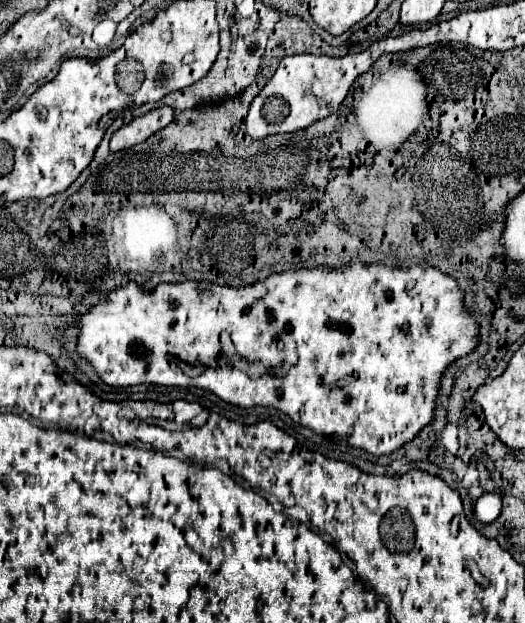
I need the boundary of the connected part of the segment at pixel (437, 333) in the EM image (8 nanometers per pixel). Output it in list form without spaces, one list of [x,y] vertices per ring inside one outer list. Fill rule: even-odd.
[[[356,262],[356,264],[350,264],[350,266],[346,266],[346,268],[342,268],[342,270],[330,270],[330,268],[314,268],[314,270],[306,270],[306,268],[302,268],[302,270],[296,270],[296,272],[282,272],[282,274],[270,274],[264,282],[260,282],[260,300],[258,300],[258,304],[254,306],[252,304],[252,300],[250,302],[246,302],[244,300],[244,304],[240,302],[240,298],[236,298],[234,294],[238,294],[240,290],[232,290],[232,288],[224,288],[224,286],[214,286],[214,284],[200,284],[200,282],[182,282],[182,284],[158,284],[152,292],[146,292],[146,290],[142,290],[138,284],[134,284],[134,282],[128,282],[126,286],[120,286],[120,288],[116,288],[116,290],[112,290],[110,292],[110,296],[108,296],[108,302],[102,302],[102,304],[98,304],[96,308],[90,308],[88,310],[88,314],[86,316],[82,316],[80,320],[78,320],[78,326],[80,326],[80,334],[78,334],[78,352],[80,352],[80,356],[84,356],[86,360],[90,360],[92,362],[92,366],[94,366],[94,370],[98,372],[98,376],[102,378],[102,382],[106,382],[108,386],[132,386],[132,384],[142,384],[142,382],[148,382],[148,384],[164,384],[164,386],[198,386],[198,388],[204,388],[204,390],[210,390],[210,392],[214,392],[218,398],[222,398],[224,402],[228,402],[228,404],[234,404],[234,406],[242,406],[242,408],[252,408],[252,406],[266,406],[266,408],[274,408],[274,410],[280,410],[280,412],[284,412],[284,414],[288,414],[296,424],[300,424],[300,426],[304,426],[304,428],[310,428],[312,432],[316,432],[316,434],[326,434],[326,436],[346,436],[348,438],[348,444],[350,446],[354,446],[354,448],[360,448],[360,450],[366,450],[366,452],[370,452],[370,454],[374,454],[374,456],[382,456],[382,454],[392,454],[394,450],[398,450],[402,444],[406,444],[406,442],[410,442],[428,422],[432,422],[432,416],[434,416],[434,398],[436,398],[436,392],[438,392],[438,380],[440,380],[440,376],[442,376],[442,372],[446,370],[446,366],[450,364],[450,362],[454,362],[456,358],[460,358],[460,356],[464,356],[464,354],[468,354],[470,350],[474,350],[474,346],[476,346],[476,322],[474,322],[474,318],[470,316],[470,314],[466,314],[466,310],[464,310],[464,304],[462,304],[462,292],[458,290],[458,286],[456,286],[456,282],[454,282],[454,278],[450,278],[450,276],[446,276],[446,274],[442,274],[440,270],[434,270],[434,268],[428,268],[428,266],[414,266],[414,268],[410,268],[410,270],[400,270],[400,268],[388,268],[388,266],[380,266],[380,264],[374,264],[374,266],[364,266],[364,264],[360,264],[360,262]],[[402,326],[408,326],[408,332],[410,334],[404,334],[402,332]],[[238,360],[242,360],[246,366],[252,366],[250,368],[250,372],[246,370],[246,366],[236,366],[236,362]]]

